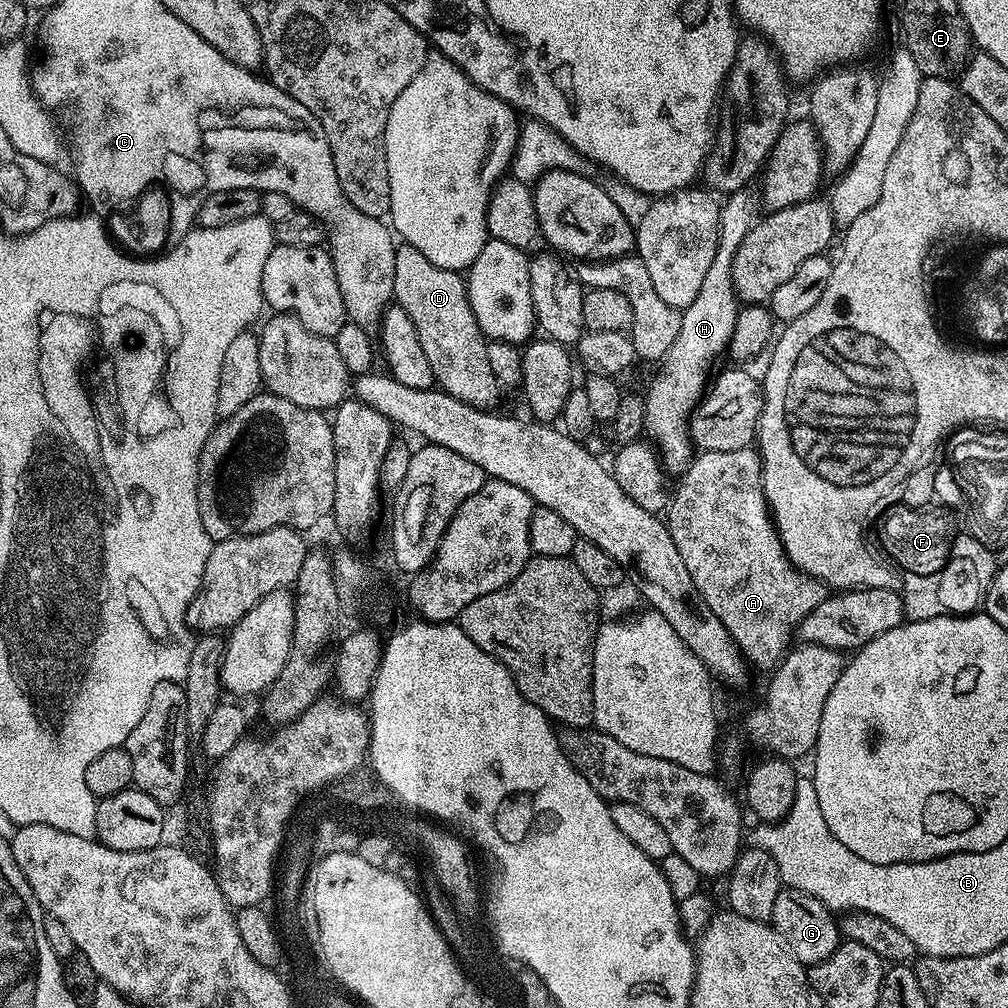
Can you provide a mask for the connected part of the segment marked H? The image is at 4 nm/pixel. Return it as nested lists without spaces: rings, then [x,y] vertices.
[[[751,187],[727,193],[725,200],[728,201],[719,205],[718,244],[714,260],[706,271],[697,298],[681,311],[678,338],[674,338],[674,342],[668,347],[668,355],[659,365],[660,373],[653,378],[648,394],[643,397],[644,427],[647,435],[652,435],[651,443],[668,474],[682,474],[694,459],[694,445],[688,436],[686,421],[706,391],[710,373],[713,371],[712,360],[718,359],[720,352],[722,356],[732,337],[741,309],[732,285],[734,254],[738,254],[738,246],[742,246],[742,238],[746,238],[746,234],[750,234],[750,230],[754,230],[754,226],[762,218],[759,195]]]

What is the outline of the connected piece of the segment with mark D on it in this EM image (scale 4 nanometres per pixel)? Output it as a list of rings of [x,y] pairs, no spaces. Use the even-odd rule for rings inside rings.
[[[401,243],[394,254],[392,295],[398,307],[410,314],[414,330],[418,330],[418,342],[422,342],[422,351],[430,361],[432,378],[438,388],[470,406],[495,409],[502,386],[498,378],[494,378],[486,358],[489,341],[471,309],[465,277],[454,270],[434,266],[422,250],[414,250],[414,246]]]

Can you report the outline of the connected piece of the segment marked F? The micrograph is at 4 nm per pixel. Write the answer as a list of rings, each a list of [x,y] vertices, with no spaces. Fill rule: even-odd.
[[[901,502],[888,507],[878,516],[879,524],[884,527],[878,543],[888,551],[889,558],[905,573],[932,575],[935,571],[942,571],[952,550],[954,531],[951,522],[936,512],[930,512],[927,507],[909,508]]]

